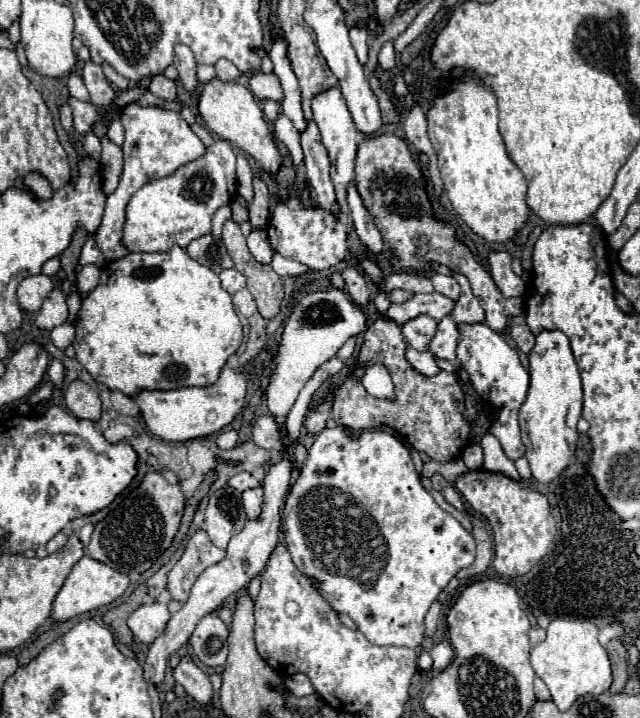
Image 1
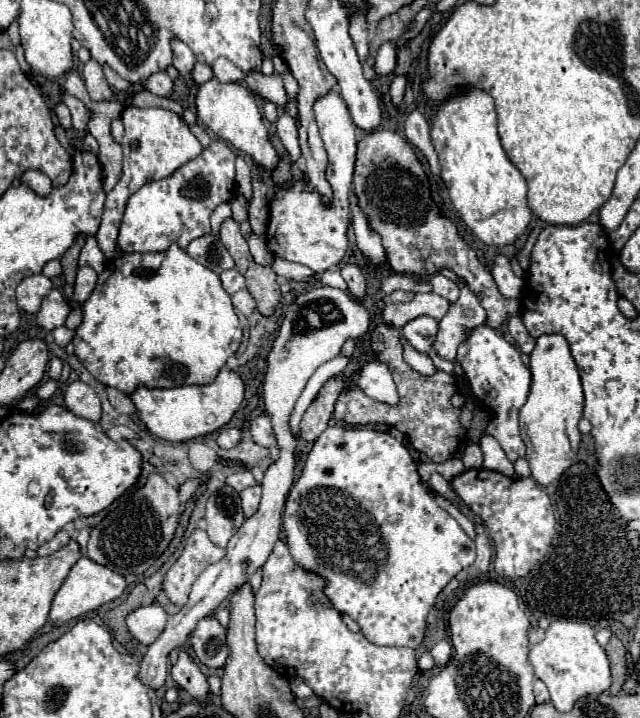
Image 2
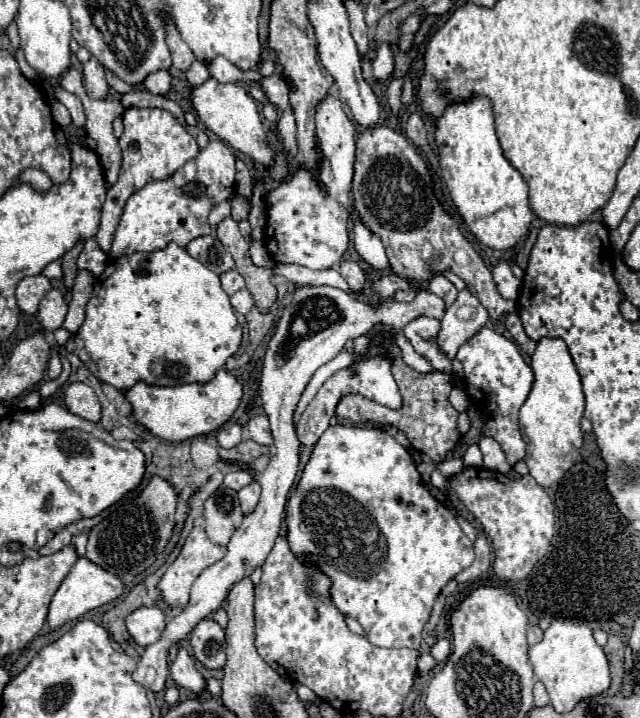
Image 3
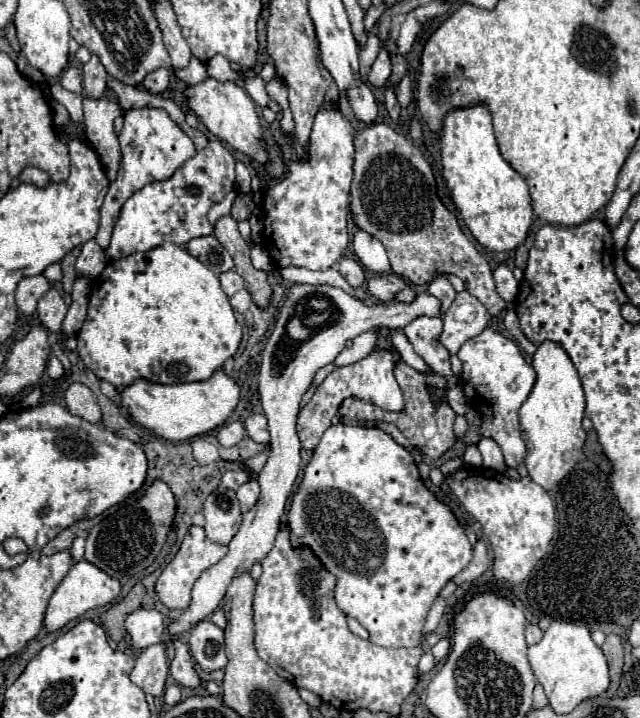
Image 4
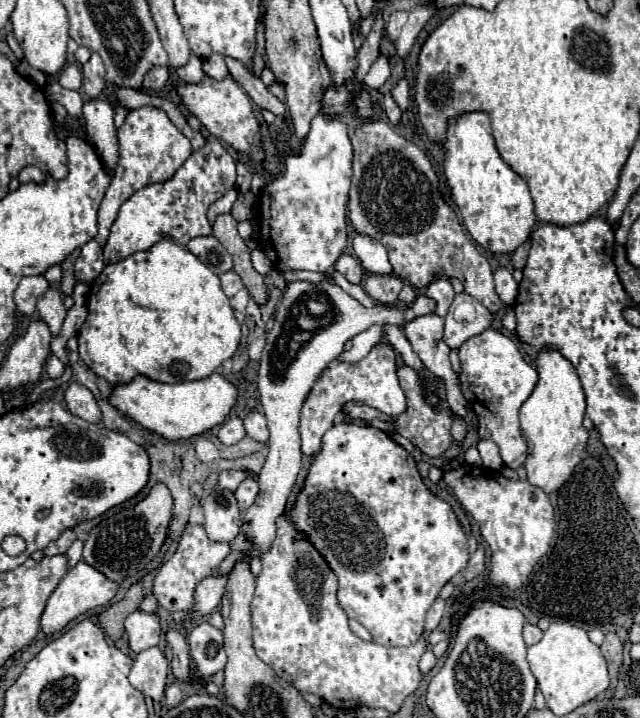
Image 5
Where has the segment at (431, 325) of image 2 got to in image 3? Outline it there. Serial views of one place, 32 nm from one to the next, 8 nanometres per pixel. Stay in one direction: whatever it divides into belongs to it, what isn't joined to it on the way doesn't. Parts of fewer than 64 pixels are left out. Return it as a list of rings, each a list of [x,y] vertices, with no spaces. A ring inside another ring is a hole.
[[[420,316],[420,318],[412,320],[410,324],[406,324],[402,332],[410,340],[414,350],[420,356],[424,356],[436,372],[444,372],[444,374],[452,376],[452,362],[448,360],[448,356],[440,350],[438,342],[436,342],[438,332],[440,332],[440,320]]]

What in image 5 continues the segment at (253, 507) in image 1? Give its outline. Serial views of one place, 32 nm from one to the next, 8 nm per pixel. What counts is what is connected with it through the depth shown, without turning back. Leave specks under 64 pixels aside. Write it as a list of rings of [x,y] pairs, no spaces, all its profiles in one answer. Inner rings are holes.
[[[248,476],[246,480],[242,480],[242,482],[240,482],[240,486],[236,488],[234,496],[236,496],[238,506],[240,506],[240,510],[242,510],[242,512],[244,512],[244,510],[254,502],[256,494],[258,494],[258,484],[256,484],[256,480],[254,480],[252,476]]]

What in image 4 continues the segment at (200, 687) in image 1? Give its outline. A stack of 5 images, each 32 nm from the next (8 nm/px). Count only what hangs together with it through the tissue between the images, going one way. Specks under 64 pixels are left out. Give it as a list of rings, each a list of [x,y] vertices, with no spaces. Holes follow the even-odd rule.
[[[170,636],[170,642],[176,648],[176,656],[170,662],[170,672],[172,678],[182,684],[182,686],[190,686],[196,688],[200,684],[198,674],[194,672],[194,664],[192,664],[192,656],[188,652],[188,644],[182,640],[182,636]]]

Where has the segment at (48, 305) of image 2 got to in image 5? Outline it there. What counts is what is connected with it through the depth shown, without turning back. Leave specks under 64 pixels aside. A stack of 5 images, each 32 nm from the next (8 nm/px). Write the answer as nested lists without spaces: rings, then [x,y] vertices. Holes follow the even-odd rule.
[[[48,288],[38,298],[38,312],[40,312],[40,318],[48,324],[50,332],[54,336],[58,336],[60,330],[62,330],[62,322],[66,318],[66,308],[64,308],[62,296],[60,296],[60,292],[56,288]]]

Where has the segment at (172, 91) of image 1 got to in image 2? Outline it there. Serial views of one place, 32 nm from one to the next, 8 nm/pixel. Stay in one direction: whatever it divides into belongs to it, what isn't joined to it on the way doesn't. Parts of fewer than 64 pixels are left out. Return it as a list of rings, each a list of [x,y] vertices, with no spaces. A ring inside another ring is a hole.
[[[156,72],[152,74],[148,80],[146,80],[146,88],[152,92],[152,94],[158,94],[158,96],[170,96],[172,94],[172,80],[166,72]]]

